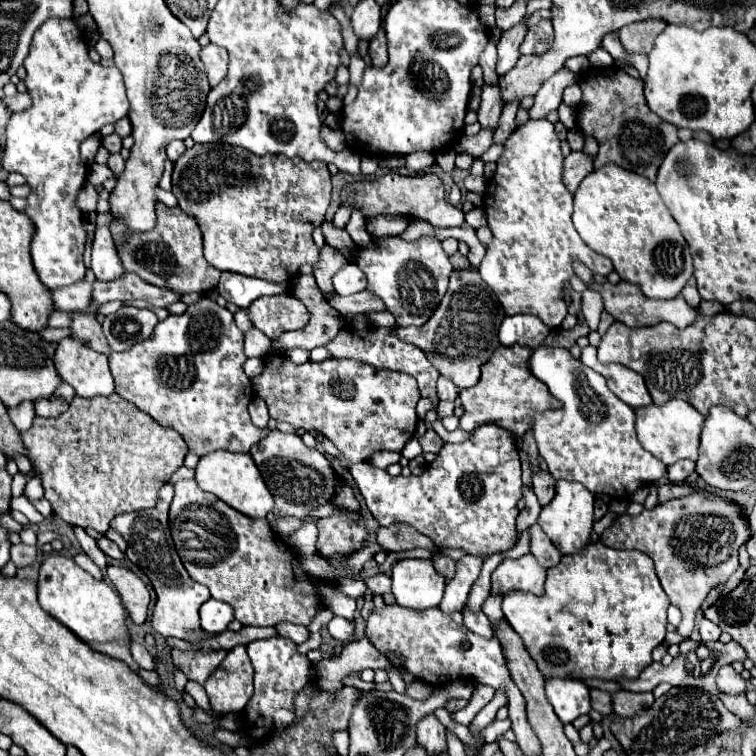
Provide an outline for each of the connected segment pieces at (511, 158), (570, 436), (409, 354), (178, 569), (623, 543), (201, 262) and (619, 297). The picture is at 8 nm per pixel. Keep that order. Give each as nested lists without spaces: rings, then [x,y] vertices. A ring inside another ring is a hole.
[[[529,119],[523,127],[511,133],[511,137],[505,141],[505,151],[497,161],[497,171],[489,181],[489,193],[493,195],[493,203],[487,203],[485,211],[493,239],[487,245],[487,255],[483,263],[479,265],[481,279],[493,289],[499,303],[503,305],[505,315],[531,313],[543,319],[551,329],[557,329],[565,317],[567,303],[563,299],[563,291],[569,285],[569,279],[575,275],[573,261],[579,261],[589,267],[591,273],[599,273],[605,277],[613,271],[613,263],[607,257],[591,251],[579,239],[579,233],[573,227],[573,193],[567,191],[563,183],[563,159],[565,157],[555,135],[555,127],[547,119]]]
[[[539,345],[529,357],[529,371],[549,387],[549,393],[561,401],[559,409],[533,415],[531,431],[539,455],[547,461],[555,479],[579,481],[591,493],[603,493],[611,499],[631,497],[639,487],[657,483],[667,465],[643,449],[635,435],[633,409],[617,399],[605,379],[575,359],[567,349]]]
[[[343,327],[339,329],[339,335],[335,339],[331,339],[325,349],[331,353],[331,357],[335,359],[355,359],[355,361],[363,361],[367,365],[373,365],[377,369],[387,369],[387,371],[401,371],[407,375],[413,375],[419,383],[419,391],[429,397],[435,399],[437,391],[435,391],[435,383],[439,377],[439,371],[435,369],[435,365],[423,355],[423,351],[411,343],[401,341],[391,327],[367,327],[365,331],[355,331],[353,327]]]
[[[167,483],[167,485],[159,491],[159,503],[157,503],[153,509],[117,515],[117,517],[111,521],[111,527],[115,527],[115,531],[119,531],[119,533],[123,535],[123,539],[127,539],[127,551],[125,551],[125,553],[129,555],[129,561],[133,561],[137,567],[141,567],[143,573],[147,573],[147,577],[149,577],[151,583],[153,583],[153,589],[155,589],[155,593],[157,593],[157,603],[155,603],[155,609],[153,609],[153,619],[151,619],[153,629],[155,629],[157,633],[161,633],[163,637],[187,639],[187,637],[191,635],[191,631],[193,631],[195,635],[199,635],[199,627],[201,627],[201,625],[199,625],[199,607],[201,607],[211,595],[209,595],[207,587],[195,583],[195,581],[187,575],[187,571],[185,571],[185,567],[183,567],[183,563],[181,563],[181,559],[179,559],[179,555],[177,555],[177,551],[175,551],[173,539],[171,539],[171,531],[169,531],[169,521],[167,521],[171,501],[173,501],[173,485]]]
[[[701,493],[659,503],[655,509],[645,509],[635,517],[621,515],[609,529],[601,533],[603,545],[613,549],[637,549],[653,559],[663,591],[667,593],[671,605],[679,607],[683,613],[683,621],[676,631],[684,638],[691,635],[695,613],[705,601],[707,593],[713,587],[725,583],[739,567],[737,553],[747,539],[749,531],[741,519],[739,507],[735,507],[735,503],[727,503],[723,497],[717,499]]]
[[[161,201],[155,205],[157,225],[151,231],[127,231],[127,225],[119,219],[111,223],[111,235],[115,239],[115,247],[119,251],[119,259],[123,269],[129,273],[137,273],[143,281],[167,287],[177,293],[207,293],[217,287],[221,271],[211,267],[203,257],[203,235],[199,233],[199,225],[195,219],[181,211],[181,207],[167,207]],[[119,229],[121,229],[121,247],[119,247]]]
[[[609,281],[599,285],[599,283],[591,283],[591,287],[595,291],[599,291],[603,295],[603,301],[605,301],[605,309],[615,317],[615,321],[621,321],[629,327],[643,327],[643,325],[657,325],[661,321],[667,321],[667,323],[673,323],[675,327],[679,329],[685,329],[689,327],[697,315],[699,315],[699,309],[697,307],[691,307],[683,295],[677,295],[675,299],[647,299],[647,295],[643,295],[641,287],[639,285],[633,285],[633,283],[627,283],[627,281],[621,281],[617,285],[611,285]]]

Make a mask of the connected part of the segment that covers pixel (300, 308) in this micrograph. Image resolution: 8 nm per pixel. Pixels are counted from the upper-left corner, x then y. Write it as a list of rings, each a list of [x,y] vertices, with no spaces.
[[[293,293],[259,297],[249,305],[247,311],[251,323],[269,339],[277,339],[283,331],[303,329],[311,319],[307,307]]]

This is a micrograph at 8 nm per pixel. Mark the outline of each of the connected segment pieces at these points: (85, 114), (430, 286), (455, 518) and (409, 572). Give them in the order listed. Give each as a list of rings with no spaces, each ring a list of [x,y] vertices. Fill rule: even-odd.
[[[47,19],[31,41],[31,51],[25,57],[27,77],[23,79],[27,93],[31,97],[31,107],[13,113],[7,123],[7,145],[3,155],[3,169],[17,171],[27,179],[31,187],[31,195],[27,197],[25,215],[35,225],[35,237],[31,243],[33,265],[39,273],[39,279],[47,289],[57,289],[63,285],[71,285],[85,277],[83,249],[85,249],[85,221],[83,211],[77,207],[77,195],[87,179],[87,169],[81,165],[79,145],[93,133],[97,133],[107,123],[117,123],[129,111],[123,75],[117,67],[103,67],[89,59],[89,45],[73,19]]]
[[[399,235],[371,239],[373,247],[359,251],[355,263],[367,277],[367,289],[379,297],[387,311],[395,317],[399,327],[423,325],[447,291],[447,279],[453,271],[449,255],[443,251],[441,241],[435,237],[421,237],[415,241],[405,241]]]
[[[483,425],[471,433],[463,443],[445,443],[437,459],[421,473],[411,477],[391,477],[387,471],[373,467],[371,463],[359,463],[349,469],[371,515],[379,525],[387,527],[393,523],[407,523],[419,533],[431,537],[441,549],[461,549],[466,554],[487,557],[505,552],[517,543],[517,503],[521,499],[521,461],[515,435],[503,431],[503,427]]]
[[[401,559],[393,565],[393,595],[397,605],[425,611],[439,607],[445,579],[437,575],[431,559]]]

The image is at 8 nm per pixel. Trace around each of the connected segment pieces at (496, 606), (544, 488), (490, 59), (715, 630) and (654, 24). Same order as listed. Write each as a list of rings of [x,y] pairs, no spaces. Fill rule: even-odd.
[[[491,593],[485,603],[483,603],[483,613],[491,619],[491,623],[497,623],[499,619],[503,619],[501,613],[501,595],[499,593]]]
[[[539,471],[533,475],[533,489],[535,489],[535,495],[537,495],[541,507],[545,507],[555,497],[555,479],[549,473]]]
[[[489,41],[487,47],[483,49],[483,53],[479,55],[479,65],[483,67],[483,75],[485,75],[485,83],[497,83],[497,75],[495,75],[495,63],[497,63],[497,49],[495,43]]]
[[[703,617],[699,621],[699,633],[701,633],[701,641],[707,643],[707,641],[717,641],[719,635],[721,635],[721,629],[715,623],[711,623],[709,619]]]
[[[665,19],[635,21],[619,29],[619,39],[629,53],[649,53],[655,37],[667,27]]]

